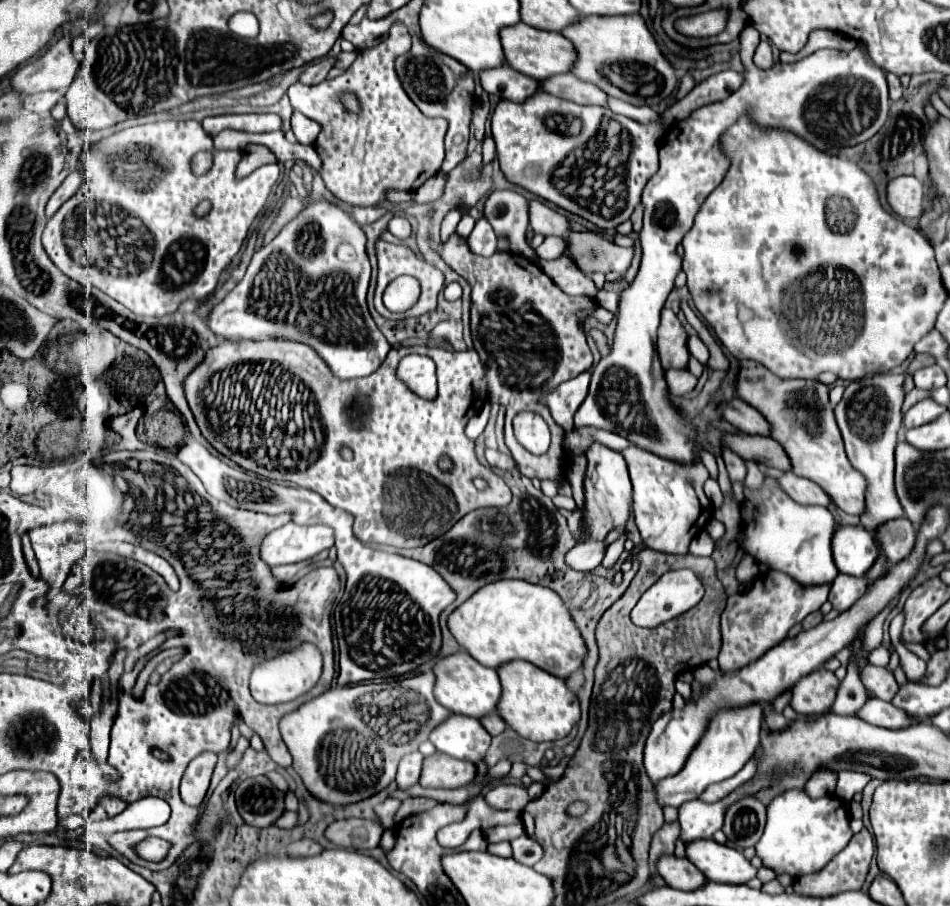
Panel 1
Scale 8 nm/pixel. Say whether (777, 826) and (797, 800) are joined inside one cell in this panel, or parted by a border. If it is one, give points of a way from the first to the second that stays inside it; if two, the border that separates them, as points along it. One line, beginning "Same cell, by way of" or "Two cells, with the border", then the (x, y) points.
Same cell, by way of (789, 813)

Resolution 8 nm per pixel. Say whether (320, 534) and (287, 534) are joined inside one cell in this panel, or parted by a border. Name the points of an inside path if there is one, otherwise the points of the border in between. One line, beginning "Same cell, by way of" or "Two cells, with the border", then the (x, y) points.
Same cell, by way of (300, 537), (292, 527)

